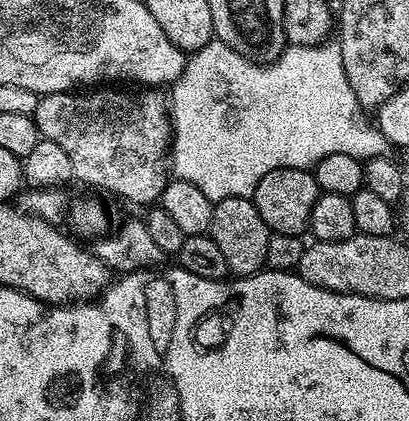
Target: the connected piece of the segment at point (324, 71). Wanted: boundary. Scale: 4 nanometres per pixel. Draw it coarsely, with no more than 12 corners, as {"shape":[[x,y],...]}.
{"shape":[[215,38],[169,92],[169,171],[215,202],[388,152],[338,44]]}

